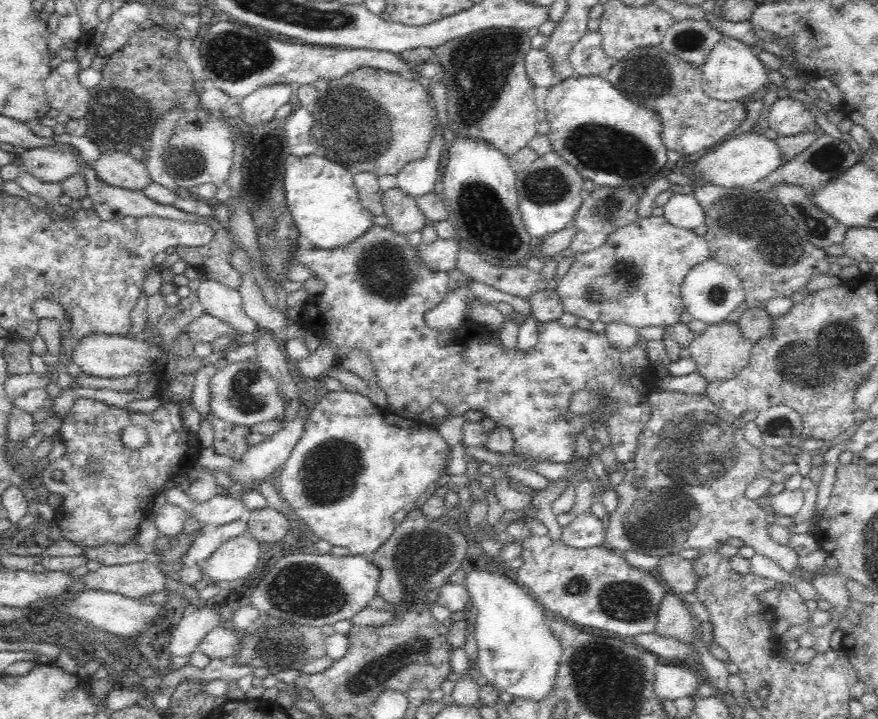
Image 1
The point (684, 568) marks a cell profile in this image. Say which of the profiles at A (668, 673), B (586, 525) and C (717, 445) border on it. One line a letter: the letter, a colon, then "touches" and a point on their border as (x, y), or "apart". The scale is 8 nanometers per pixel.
A: apart
B: apart
C: touches (668, 553)

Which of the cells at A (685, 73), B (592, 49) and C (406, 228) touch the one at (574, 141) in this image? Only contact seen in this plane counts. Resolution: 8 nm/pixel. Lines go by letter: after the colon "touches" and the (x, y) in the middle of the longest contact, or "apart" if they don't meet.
A: touches (640, 105)
B: touches (587, 74)
C: apart

